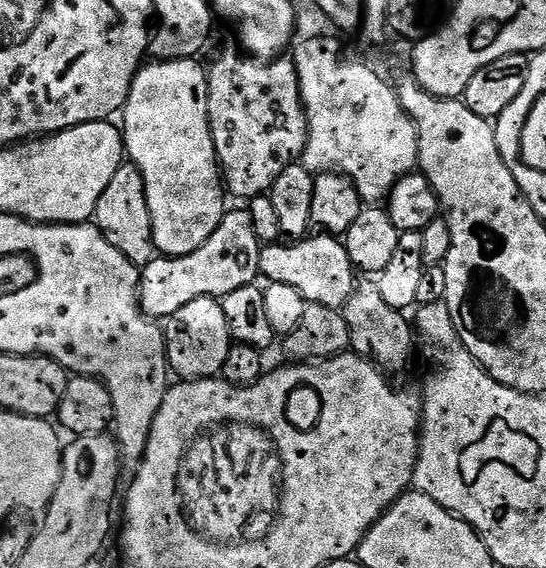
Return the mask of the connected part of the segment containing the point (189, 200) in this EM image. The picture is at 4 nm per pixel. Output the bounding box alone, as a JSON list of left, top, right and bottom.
[121,58,225,256]

